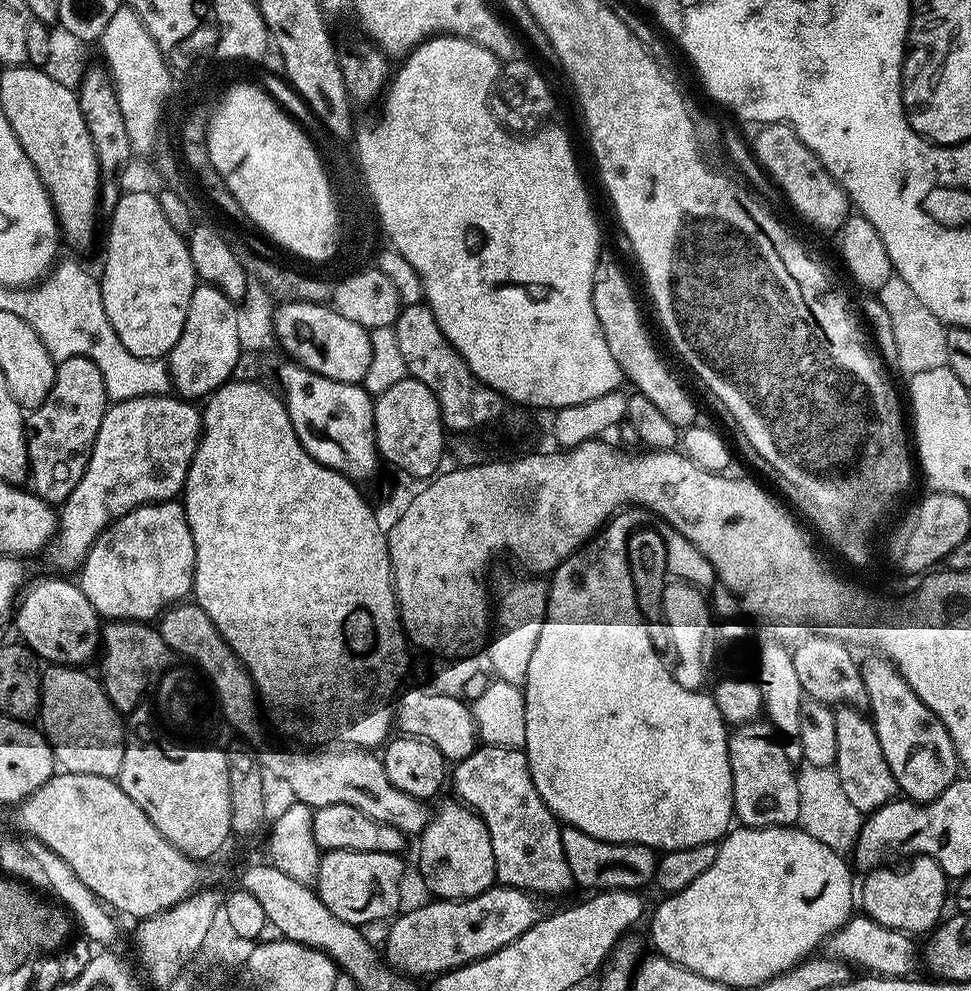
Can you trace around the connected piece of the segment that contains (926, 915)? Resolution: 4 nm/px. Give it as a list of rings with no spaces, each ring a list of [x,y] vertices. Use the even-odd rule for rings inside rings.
[[[917,856],[903,866],[880,866],[864,880],[858,900],[864,903],[863,915],[895,932],[928,934],[941,923],[944,912],[944,895],[949,895],[950,880],[929,856]]]

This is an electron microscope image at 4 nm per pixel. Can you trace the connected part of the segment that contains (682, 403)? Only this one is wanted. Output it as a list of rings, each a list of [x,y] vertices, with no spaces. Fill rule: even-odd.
[[[601,263],[594,274],[592,297],[606,346],[610,346],[610,354],[614,354],[614,362],[618,362],[627,381],[636,386],[635,391],[639,395],[650,398],[650,402],[654,402],[654,406],[658,406],[658,410],[662,410],[662,414],[666,414],[666,418],[670,418],[678,430],[693,427],[697,423],[696,404],[691,394],[676,381],[675,374],[664,365],[663,358],[656,353],[644,329],[640,308],[632,297],[632,284],[627,274],[616,264]]]

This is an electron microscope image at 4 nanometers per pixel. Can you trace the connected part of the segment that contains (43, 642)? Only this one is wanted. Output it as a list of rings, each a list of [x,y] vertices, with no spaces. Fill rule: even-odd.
[[[51,575],[23,589],[14,608],[14,627],[20,635],[17,637],[49,665],[87,665],[87,660],[102,648],[102,618],[90,606],[90,598],[82,594],[79,583],[71,584],[71,579]]]

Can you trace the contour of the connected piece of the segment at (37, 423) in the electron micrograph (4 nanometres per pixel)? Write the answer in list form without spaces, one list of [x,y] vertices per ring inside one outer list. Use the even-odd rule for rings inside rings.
[[[85,356],[59,361],[50,394],[26,416],[30,488],[53,506],[63,505],[88,468],[88,459],[98,438],[104,412],[110,406],[102,370]]]

